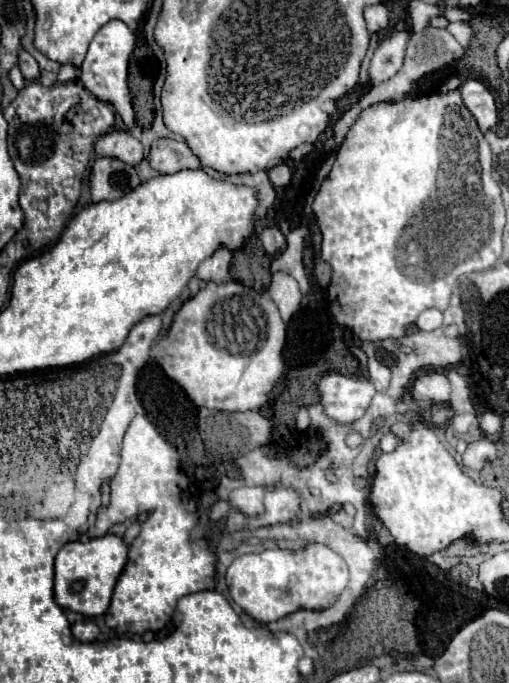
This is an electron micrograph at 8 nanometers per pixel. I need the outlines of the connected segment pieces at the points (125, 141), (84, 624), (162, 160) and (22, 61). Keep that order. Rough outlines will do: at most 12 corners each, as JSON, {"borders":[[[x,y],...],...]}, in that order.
{"borders":[[[110,131],[96,145],[100,157],[138,165],[142,145],[128,131]],[[84,619],[72,625],[72,635],[80,643],[96,639],[98,627]],[[156,139],[148,163],[154,171],[176,173],[202,167],[184,141]],[[20,51],[18,67],[26,81],[40,77],[40,67],[28,51]]]}

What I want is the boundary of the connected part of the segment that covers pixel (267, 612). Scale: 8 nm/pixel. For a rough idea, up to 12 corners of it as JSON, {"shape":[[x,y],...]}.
{"shape":[[326,545],[264,549],[228,567],[258,623],[324,611],[348,587]]}

